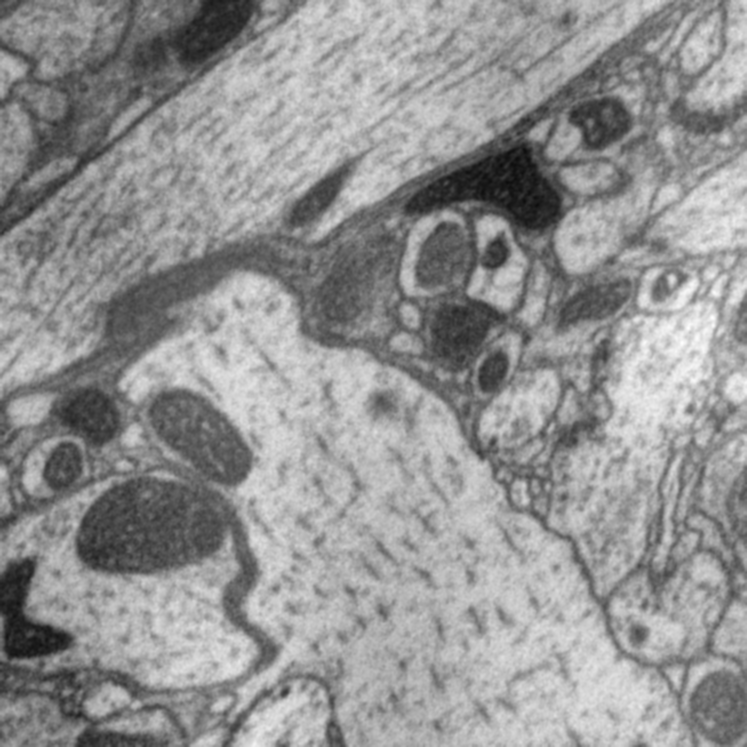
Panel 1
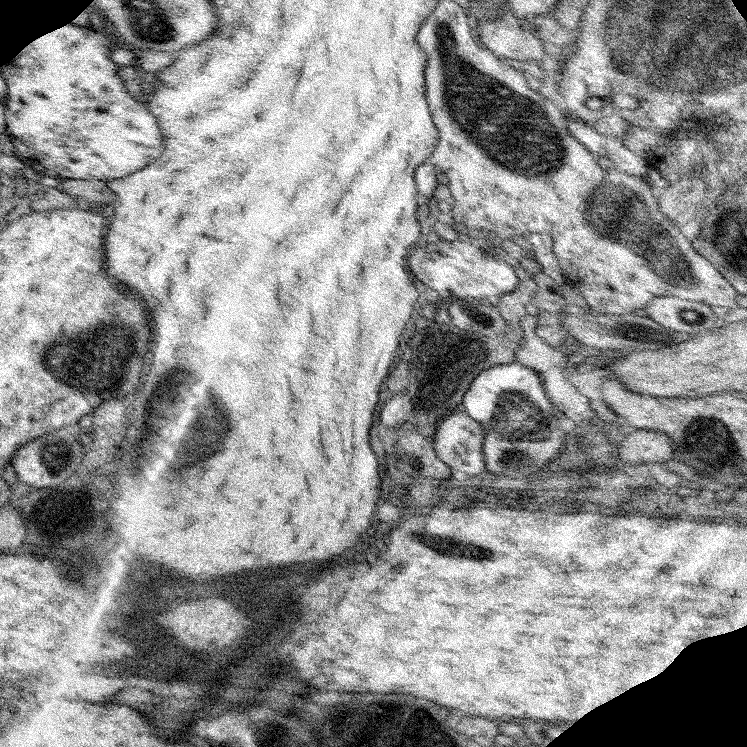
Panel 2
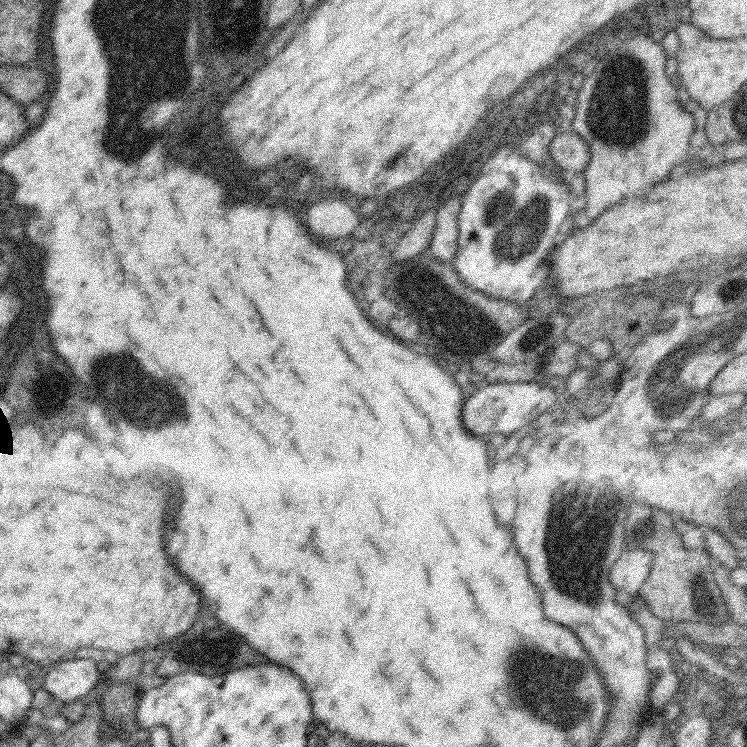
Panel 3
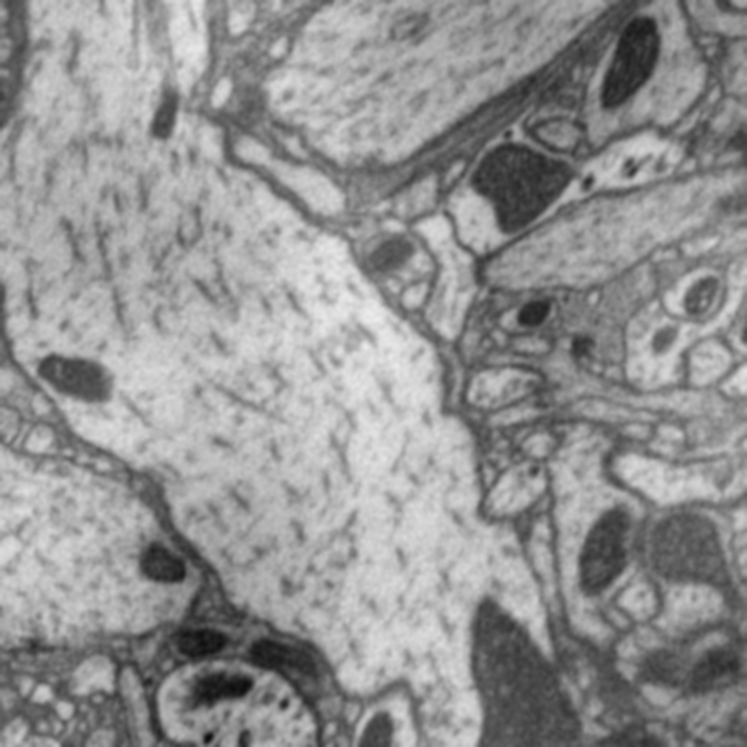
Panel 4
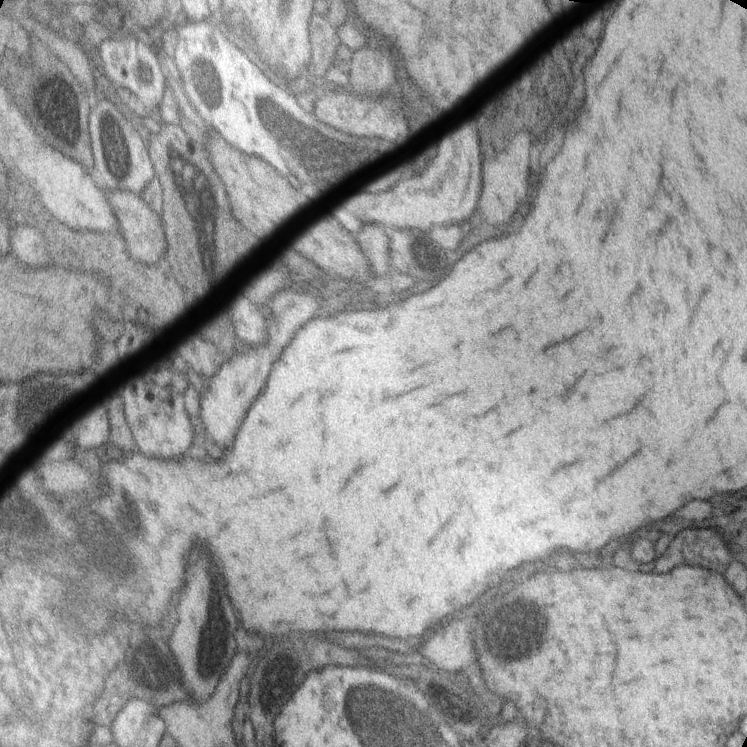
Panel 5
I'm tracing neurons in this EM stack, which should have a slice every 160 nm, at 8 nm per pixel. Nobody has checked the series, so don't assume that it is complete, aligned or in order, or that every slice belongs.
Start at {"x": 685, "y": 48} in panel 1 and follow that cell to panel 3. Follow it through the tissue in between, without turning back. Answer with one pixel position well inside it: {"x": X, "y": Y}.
{"x": 708, "y": 71}

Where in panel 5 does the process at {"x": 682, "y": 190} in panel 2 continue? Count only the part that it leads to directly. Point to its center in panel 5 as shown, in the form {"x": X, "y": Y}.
{"x": 144, "y": 232}

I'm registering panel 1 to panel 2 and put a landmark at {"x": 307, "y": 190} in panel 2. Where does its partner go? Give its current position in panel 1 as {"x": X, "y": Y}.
{"x": 408, "y": 548}

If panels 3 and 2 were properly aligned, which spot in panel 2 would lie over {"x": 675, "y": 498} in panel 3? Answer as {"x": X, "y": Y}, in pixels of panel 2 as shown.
{"x": 579, "y": 81}

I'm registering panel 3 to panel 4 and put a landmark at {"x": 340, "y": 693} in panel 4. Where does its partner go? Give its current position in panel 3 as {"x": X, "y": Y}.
{"x": 329, "y": 694}

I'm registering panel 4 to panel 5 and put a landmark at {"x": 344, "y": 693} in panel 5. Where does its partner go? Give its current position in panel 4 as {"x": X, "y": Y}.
{"x": 268, "y": 672}

